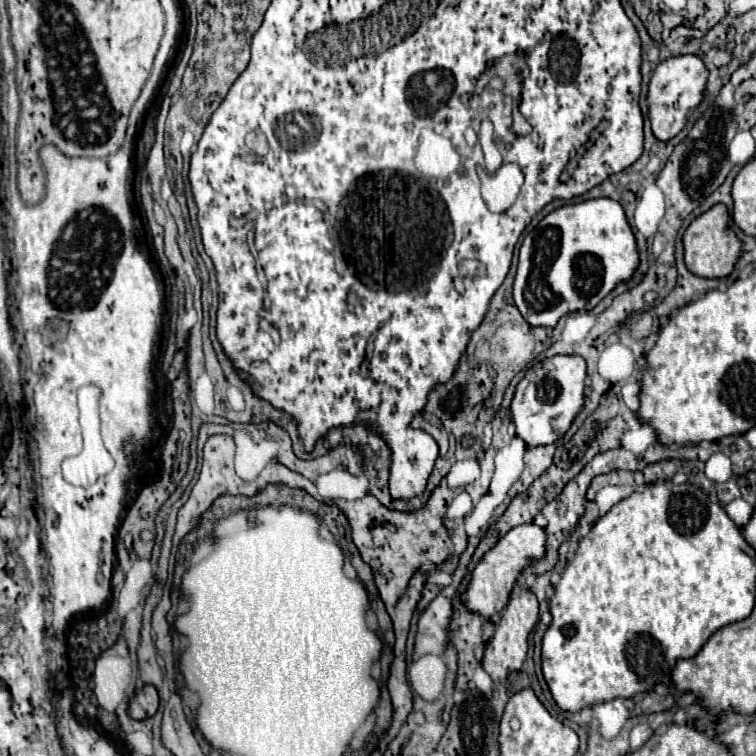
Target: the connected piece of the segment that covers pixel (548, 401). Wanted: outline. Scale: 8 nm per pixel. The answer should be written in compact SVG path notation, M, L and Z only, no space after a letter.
M555 355L535 363L527 371L511 403L511 419L517 427L517 437L521 437L527 447L551 445L569 431L585 403L585 369L587 365L581 355Z

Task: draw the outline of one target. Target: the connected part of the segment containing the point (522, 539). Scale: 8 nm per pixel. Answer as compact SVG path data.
M525 523L519 527L513 527L505 537L501 537L497 541L497 545L491 551L485 553L481 563L473 569L471 585L461 597L463 603L471 611L475 611L483 617L493 617L509 603L511 589L513 589L515 581L519 579L519 575L523 573L523 569L527 569L531 563L543 559L545 555L547 555L547 533L543 527L539 527L535 523Z

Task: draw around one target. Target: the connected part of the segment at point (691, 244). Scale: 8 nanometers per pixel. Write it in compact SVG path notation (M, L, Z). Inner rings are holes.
M717 203L687 227L683 235L683 245L685 245L685 263L691 273L713 279L713 277L727 277L735 269L743 253L743 245L729 227L729 219L731 217L727 207L723 203Z

